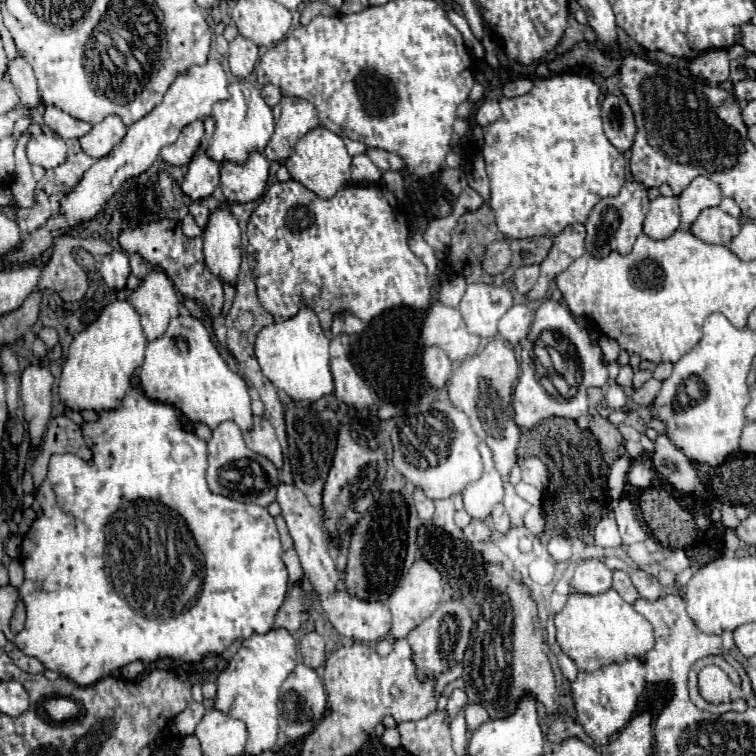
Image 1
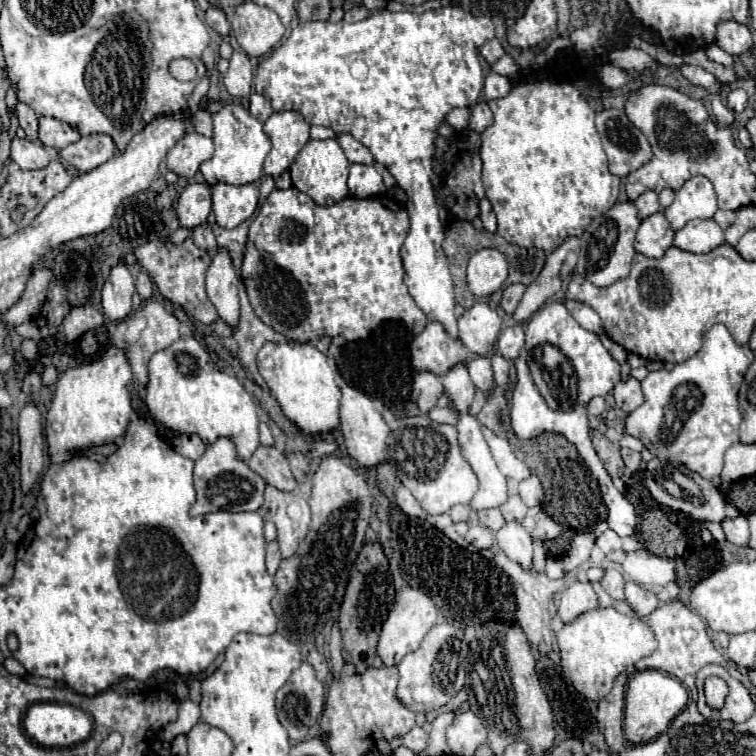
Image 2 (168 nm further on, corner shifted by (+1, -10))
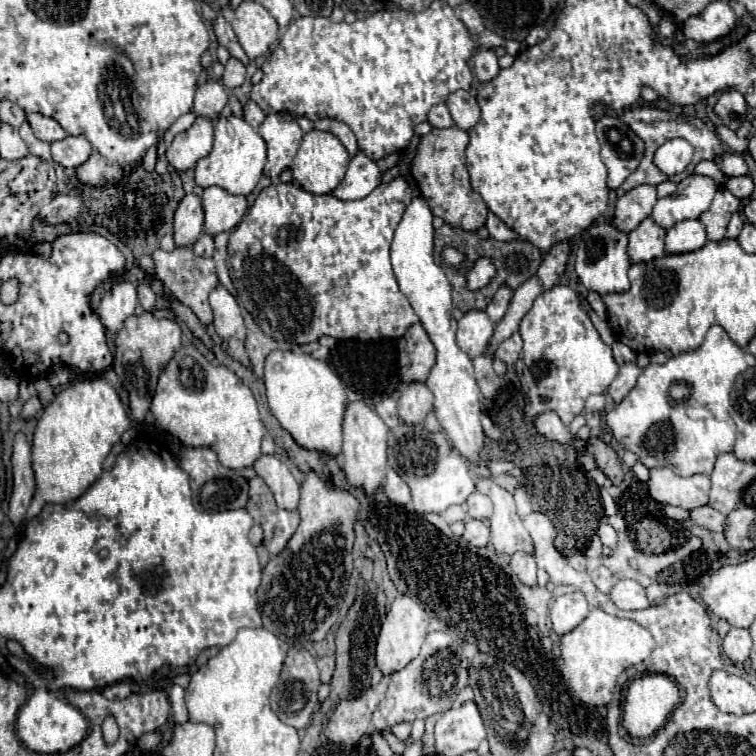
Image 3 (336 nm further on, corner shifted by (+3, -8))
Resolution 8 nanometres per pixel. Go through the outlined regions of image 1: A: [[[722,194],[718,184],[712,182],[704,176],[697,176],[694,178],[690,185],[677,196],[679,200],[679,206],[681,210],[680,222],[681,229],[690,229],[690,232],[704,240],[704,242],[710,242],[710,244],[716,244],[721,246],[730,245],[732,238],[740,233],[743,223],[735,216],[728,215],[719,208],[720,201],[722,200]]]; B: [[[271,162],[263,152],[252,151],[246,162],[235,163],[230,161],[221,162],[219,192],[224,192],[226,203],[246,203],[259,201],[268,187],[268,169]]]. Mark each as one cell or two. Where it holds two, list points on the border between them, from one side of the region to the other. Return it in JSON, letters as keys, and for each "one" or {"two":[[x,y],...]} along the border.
{"A":{"two":[[718,207],[706,207],[689,228]]},"B":"one"}

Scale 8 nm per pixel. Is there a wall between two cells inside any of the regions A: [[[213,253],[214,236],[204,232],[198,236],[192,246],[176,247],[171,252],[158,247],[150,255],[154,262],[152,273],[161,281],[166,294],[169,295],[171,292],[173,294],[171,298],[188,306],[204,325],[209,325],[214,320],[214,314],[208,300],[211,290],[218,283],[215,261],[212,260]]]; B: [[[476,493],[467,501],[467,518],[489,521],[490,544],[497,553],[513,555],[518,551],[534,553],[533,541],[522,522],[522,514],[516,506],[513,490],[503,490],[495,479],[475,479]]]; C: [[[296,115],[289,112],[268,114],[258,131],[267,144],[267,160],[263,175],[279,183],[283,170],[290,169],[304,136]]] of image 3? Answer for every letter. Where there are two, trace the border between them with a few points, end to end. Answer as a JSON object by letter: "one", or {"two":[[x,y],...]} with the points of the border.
{"A":{"two":[[192,246],[192,249],[198,255],[211,257]]},"B":{"two":[[477,492],[483,493],[491,501],[493,510],[489,520]]},"C":"one"}

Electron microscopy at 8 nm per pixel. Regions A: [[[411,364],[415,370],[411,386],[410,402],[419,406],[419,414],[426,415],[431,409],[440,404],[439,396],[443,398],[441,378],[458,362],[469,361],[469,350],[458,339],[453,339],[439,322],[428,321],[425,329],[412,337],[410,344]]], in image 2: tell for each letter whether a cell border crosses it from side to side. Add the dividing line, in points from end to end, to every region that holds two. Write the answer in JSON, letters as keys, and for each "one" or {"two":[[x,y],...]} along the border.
{"A":{"two":[[415,371],[431,371],[442,376]]}}

